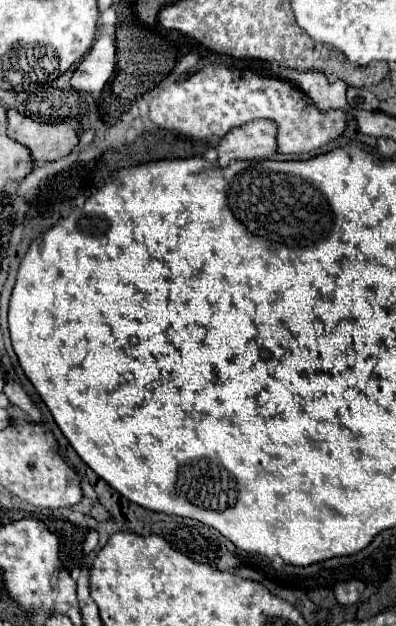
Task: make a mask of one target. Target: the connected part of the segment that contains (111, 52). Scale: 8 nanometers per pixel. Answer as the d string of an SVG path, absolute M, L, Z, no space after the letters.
M99 34L93 48L85 54L71 76L71 86L83 92L101 92L113 76L115 66L115 38L111 34Z

